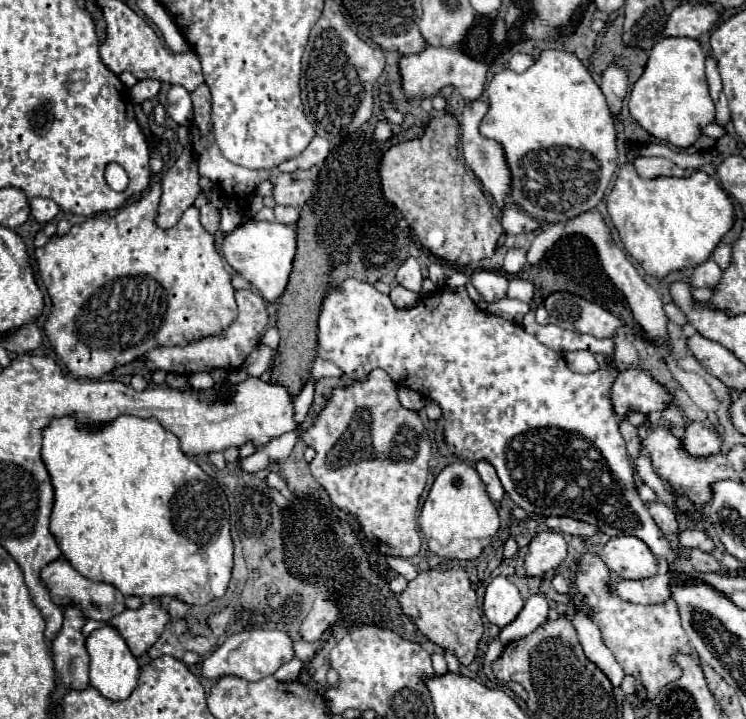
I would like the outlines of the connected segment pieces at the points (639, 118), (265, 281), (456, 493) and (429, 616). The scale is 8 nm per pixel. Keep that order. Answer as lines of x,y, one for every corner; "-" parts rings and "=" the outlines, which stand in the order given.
663,37
649,51
643,75
633,85
629,111
635,121
659,141
675,147
691,147
701,135
701,127
715,121
715,105
705,79
705,53
695,39
=
247,221
233,233
225,235
221,243
221,253
227,259
227,263
237,273
241,273
265,297
267,303
271,303
277,301
285,291
291,273
291,263
295,257
295,231
283,223
=
455,461
435,479
421,515
419,527
429,549
445,559
475,559
499,531
499,513
473,465
=
423,571
413,581
409,581
405,593
397,595
397,599
401,603
403,613
415,621
419,631
427,635
433,643
437,643
443,651
453,653
461,665
469,665
475,659
477,645
483,635
483,621
467,571

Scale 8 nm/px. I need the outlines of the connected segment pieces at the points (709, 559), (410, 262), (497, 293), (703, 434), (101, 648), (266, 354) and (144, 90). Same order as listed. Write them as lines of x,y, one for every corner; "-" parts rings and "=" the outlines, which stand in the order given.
691,549
689,551
689,561
691,561
693,569
699,571
699,573
717,573
721,569
719,561
713,555
709,555
701,549
=
407,257
407,259
399,265
395,279
397,279
397,283
403,285
405,289
419,293
419,291
421,291
421,283
423,283
423,275
421,275
421,265
419,265
419,261
417,261
415,257
=
475,271
475,273
471,273
471,283
479,291
483,301
493,303
493,301
499,301
505,297
509,281
507,281
507,277
493,273
493,271
=
695,421
685,429
681,443
687,453
695,457
705,457
705,455
719,453
723,437
711,423
707,425
707,421
=
103,625
103,627
95,629
91,635
87,635
85,647
87,647
87,653
89,653
89,663
91,663
89,665
91,685
107,699
113,699
113,701
127,699
137,685
139,663
137,663
137,657
127,647
121,633
111,625
=
257,345
251,355
247,357
243,369
251,375
251,377
259,377
261,373
265,373
273,363
273,349
269,349
267,345
=
141,79
131,87
131,97
135,103
143,103
145,99
153,99
159,93
159,81
157,79

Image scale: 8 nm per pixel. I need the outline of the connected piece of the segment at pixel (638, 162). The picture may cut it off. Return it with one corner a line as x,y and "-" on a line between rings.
637,157
633,161
635,171
643,179
655,179
655,177
683,177
685,171
677,167
673,161
665,157

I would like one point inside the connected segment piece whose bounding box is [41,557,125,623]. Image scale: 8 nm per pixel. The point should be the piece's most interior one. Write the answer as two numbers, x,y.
99,601

